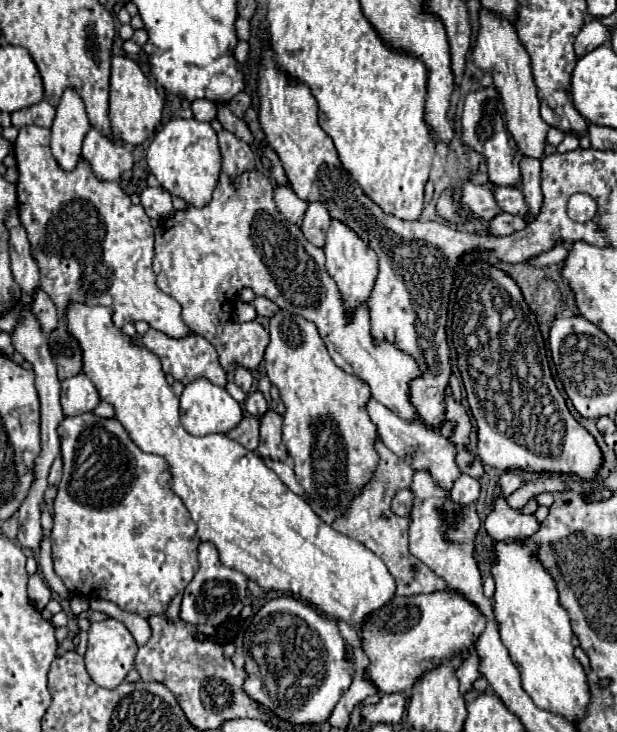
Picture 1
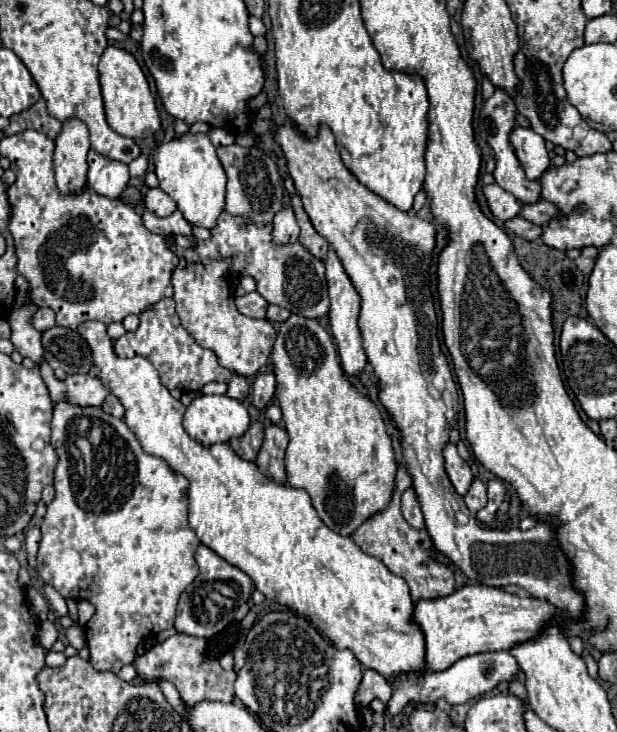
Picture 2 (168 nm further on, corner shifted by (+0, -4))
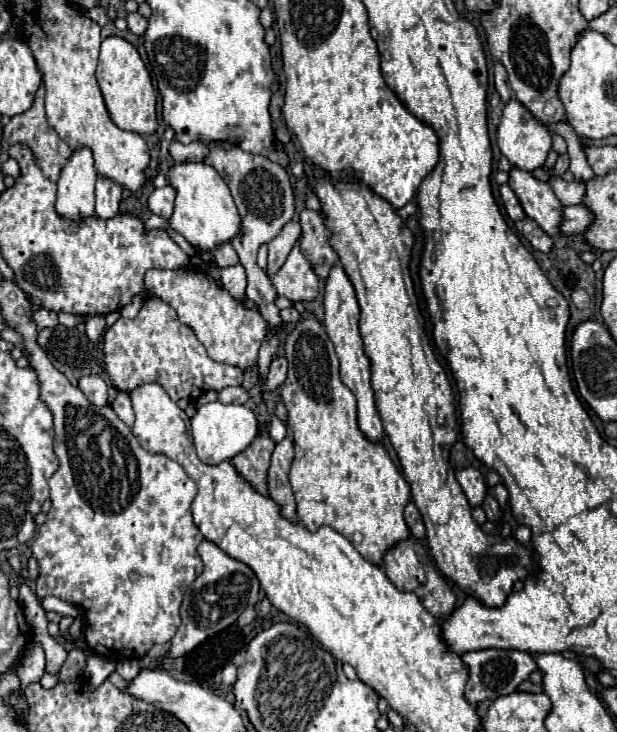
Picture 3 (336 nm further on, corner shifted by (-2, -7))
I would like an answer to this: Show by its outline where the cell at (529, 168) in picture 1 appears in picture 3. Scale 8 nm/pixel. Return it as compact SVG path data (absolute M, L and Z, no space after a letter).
M512 99L506 103L502 121L498 125L498 147L514 167L524 171L536 171L546 163L548 151L552 149L552 137L550 131L542 123L538 123L528 109L524 109L516 99Z

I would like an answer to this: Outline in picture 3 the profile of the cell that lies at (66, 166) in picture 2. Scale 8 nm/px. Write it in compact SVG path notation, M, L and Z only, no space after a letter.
M88 147L74 149L58 179L56 211L60 217L86 219L94 215L96 175L92 151Z

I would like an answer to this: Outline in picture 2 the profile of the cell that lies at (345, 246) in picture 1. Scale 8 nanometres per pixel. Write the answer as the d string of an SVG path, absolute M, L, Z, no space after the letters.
M330 248L328 258L326 258L326 280L328 280L328 296L330 296L330 312L328 312L328 322L330 330L334 336L334 342L338 346L340 354L340 364L346 376L358 376L364 366L366 366L366 352L362 348L362 336L358 330L358 314L360 314L360 296L354 290L348 274L342 268L342 262L338 260L336 252Z

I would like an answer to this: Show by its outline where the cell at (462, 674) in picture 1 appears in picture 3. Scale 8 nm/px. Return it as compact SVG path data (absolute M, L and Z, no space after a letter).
M482 649L482 651L472 651L462 655L462 663L468 667L468 683L464 697L468 703L476 705L484 699L494 701L496 697L510 695L516 691L516 687L528 679L528 675L536 669L534 657L524 651L502 651L502 649Z

